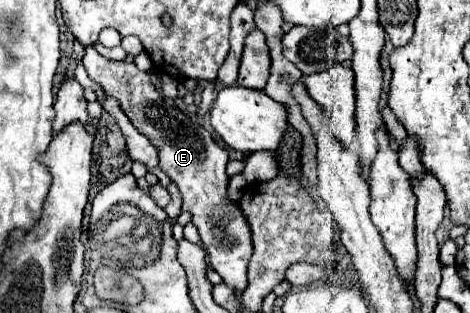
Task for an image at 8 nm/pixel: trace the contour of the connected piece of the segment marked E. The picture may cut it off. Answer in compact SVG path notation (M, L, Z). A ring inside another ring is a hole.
M87 45L83 65L89 77L99 83L109 97L119 101L119 107L125 111L135 129L157 147L159 167L171 177L171 181L177 183L183 197L183 209L193 215L199 237L207 247L211 267L221 275L225 285L235 291L243 291L247 287L247 263L253 253L253 243L239 205L227 199L227 151L213 141L207 129L199 127L191 121L191 117L179 111L173 101L161 97L151 83L151 75L139 71L135 63L111 61L103 57L95 45Z

